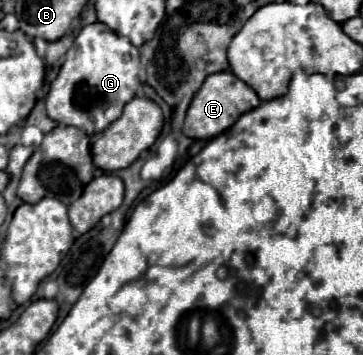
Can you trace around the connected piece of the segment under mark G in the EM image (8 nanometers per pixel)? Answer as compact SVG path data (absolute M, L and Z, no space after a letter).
M101 24L85 26L75 38L73 46L67 50L57 78L51 82L47 94L49 118L67 126L75 126L89 136L103 132L121 116L123 106L141 86L139 68L139 48L135 48L127 38L111 30L103 30Z

